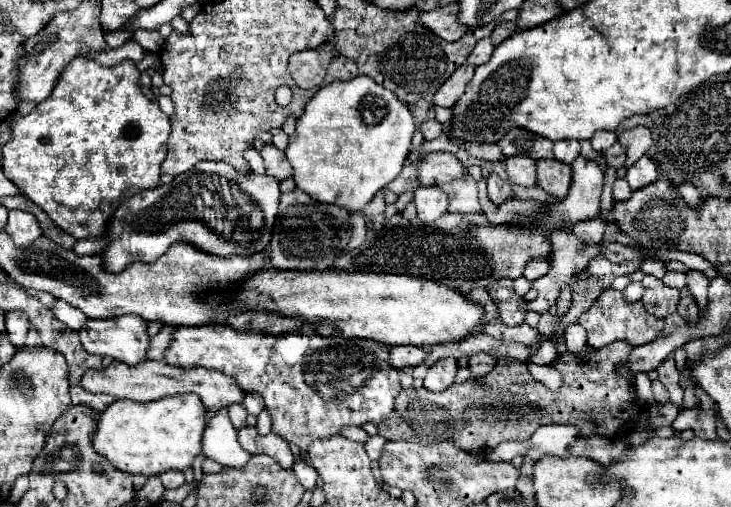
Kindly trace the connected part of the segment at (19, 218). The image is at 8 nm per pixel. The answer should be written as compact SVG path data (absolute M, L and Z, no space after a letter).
M9 211L9 221L5 225L5 233L15 241L15 245L23 247L23 245L31 245L31 241L39 239L43 235L35 215L27 213L27 211Z

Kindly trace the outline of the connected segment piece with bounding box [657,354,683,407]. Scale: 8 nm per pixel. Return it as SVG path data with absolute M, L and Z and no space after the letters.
M671 354L657 368L658 379L667 387L669 391L669 399L671 403L675 403L677 407L683 405L683 389L681 389L680 372L676 367L674 355Z

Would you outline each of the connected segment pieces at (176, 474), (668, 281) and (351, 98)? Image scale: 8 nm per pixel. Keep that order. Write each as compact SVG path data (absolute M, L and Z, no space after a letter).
M177 469L167 471L167 473L161 473L161 475L159 475L159 479L163 481L163 487L165 487L165 489L179 489L179 487L185 483L183 473L181 473L181 471L177 471Z
M667 271L663 277L663 283L667 287L675 287L675 289L683 289L685 287L685 273L677 273L677 271Z
M355 77L351 81L335 81L321 87L305 105L303 117L297 121L295 135L289 137L287 159L293 165L295 185L323 203L335 203L347 211L361 211L377 191L389 185L403 169L411 151L415 131L413 115L395 93L377 85L371 77Z

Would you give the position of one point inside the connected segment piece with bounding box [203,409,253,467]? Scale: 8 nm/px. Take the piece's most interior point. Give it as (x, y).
(220, 442)

